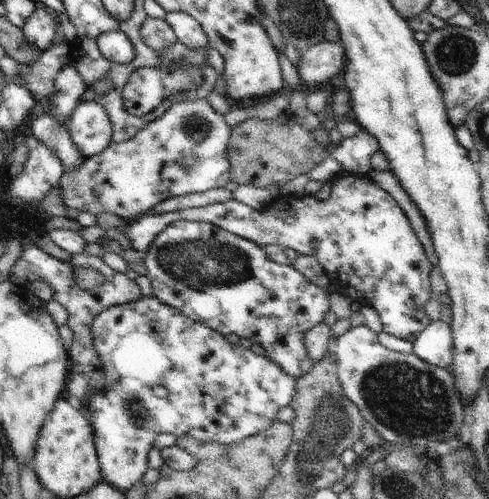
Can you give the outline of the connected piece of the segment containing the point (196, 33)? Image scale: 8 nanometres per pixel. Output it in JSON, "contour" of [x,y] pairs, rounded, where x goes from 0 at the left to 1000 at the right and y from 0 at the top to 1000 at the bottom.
{"contour":[[[354,22],[342,28],[337,44],[356,60],[362,84],[380,98],[405,102],[427,94],[427,78],[413,52],[393,32]]]}

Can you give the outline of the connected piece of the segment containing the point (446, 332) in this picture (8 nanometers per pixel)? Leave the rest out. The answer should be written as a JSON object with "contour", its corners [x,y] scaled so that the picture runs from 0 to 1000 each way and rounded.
{"contour":[[[898,639],[851,677],[843,709],[879,731],[914,739],[924,727],[924,701],[922,649]]]}

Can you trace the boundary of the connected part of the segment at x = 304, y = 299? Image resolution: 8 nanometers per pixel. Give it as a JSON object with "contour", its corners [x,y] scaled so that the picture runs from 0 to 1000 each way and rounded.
{"contour":[[[360,441],[331,467],[325,467],[301,503],[301,555],[311,567],[315,593],[333,609],[352,613],[384,633],[395,645],[431,649],[436,661],[458,675],[483,669],[530,689],[544,703],[542,713],[566,727],[607,762],[622,756],[642,733],[622,695],[622,673],[646,649],[661,647],[675,619],[673,593],[689,579],[681,569],[667,579],[646,575],[593,529],[573,531],[558,525],[540,495],[511,481],[464,465],[427,447]]]}

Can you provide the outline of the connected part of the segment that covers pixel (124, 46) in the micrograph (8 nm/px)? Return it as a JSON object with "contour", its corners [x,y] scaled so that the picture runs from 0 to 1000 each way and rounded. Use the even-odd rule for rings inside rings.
{"contour":[[[247,62],[204,66],[196,92],[211,116],[237,132],[258,132],[276,116],[270,84]]]}

